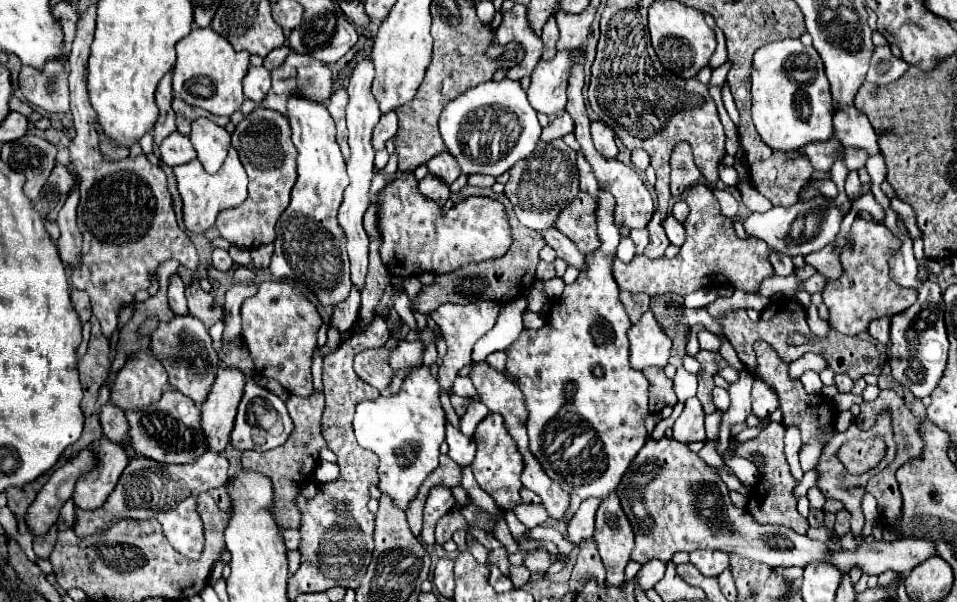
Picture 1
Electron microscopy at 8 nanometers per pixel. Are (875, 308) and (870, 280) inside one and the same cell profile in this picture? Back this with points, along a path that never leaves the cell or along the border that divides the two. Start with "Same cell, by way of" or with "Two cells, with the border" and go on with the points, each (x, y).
Same cell, by way of (869, 294)

